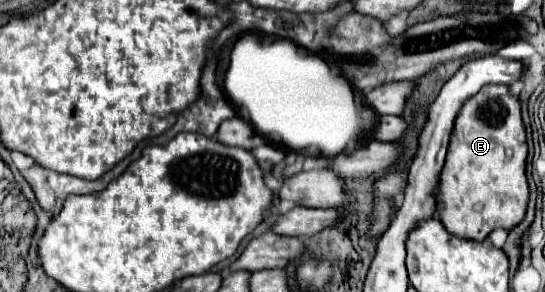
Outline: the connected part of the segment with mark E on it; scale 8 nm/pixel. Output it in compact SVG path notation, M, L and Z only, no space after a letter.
M505 84L483 86L471 96L451 134L451 146L437 188L437 204L443 204L441 222L453 234L467 240L485 240L491 230L513 230L527 212L529 184L525 176L527 136L521 120L521 102Z

